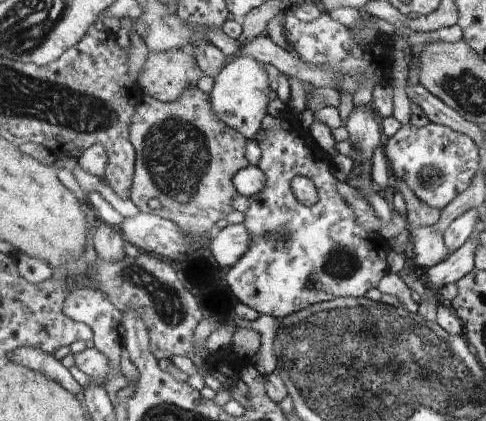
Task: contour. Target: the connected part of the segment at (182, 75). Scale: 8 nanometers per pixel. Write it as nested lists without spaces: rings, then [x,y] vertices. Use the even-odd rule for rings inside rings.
[[[152,51],[138,78],[145,97],[165,103],[178,100],[188,86],[188,70],[194,64],[198,62],[193,51]]]

